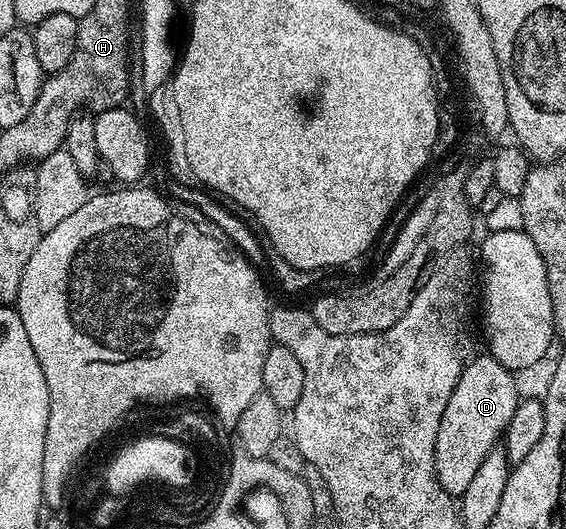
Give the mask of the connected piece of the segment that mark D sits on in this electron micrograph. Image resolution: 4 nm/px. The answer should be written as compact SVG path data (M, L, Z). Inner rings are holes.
M477 355L469 361L462 375L458 375L458 383L454 383L454 391L450 391L446 411L442 411L442 423L438 423L438 439L434 439L434 471L438 475L438 483L442 483L444 490L454 499L464 494L482 459L486 459L490 450L497 448L504 429L510 423L510 415L514 415L516 404L522 399L521 394L516 394L516 381L512 377L515 377L513 370L502 367L498 359L491 355Z

